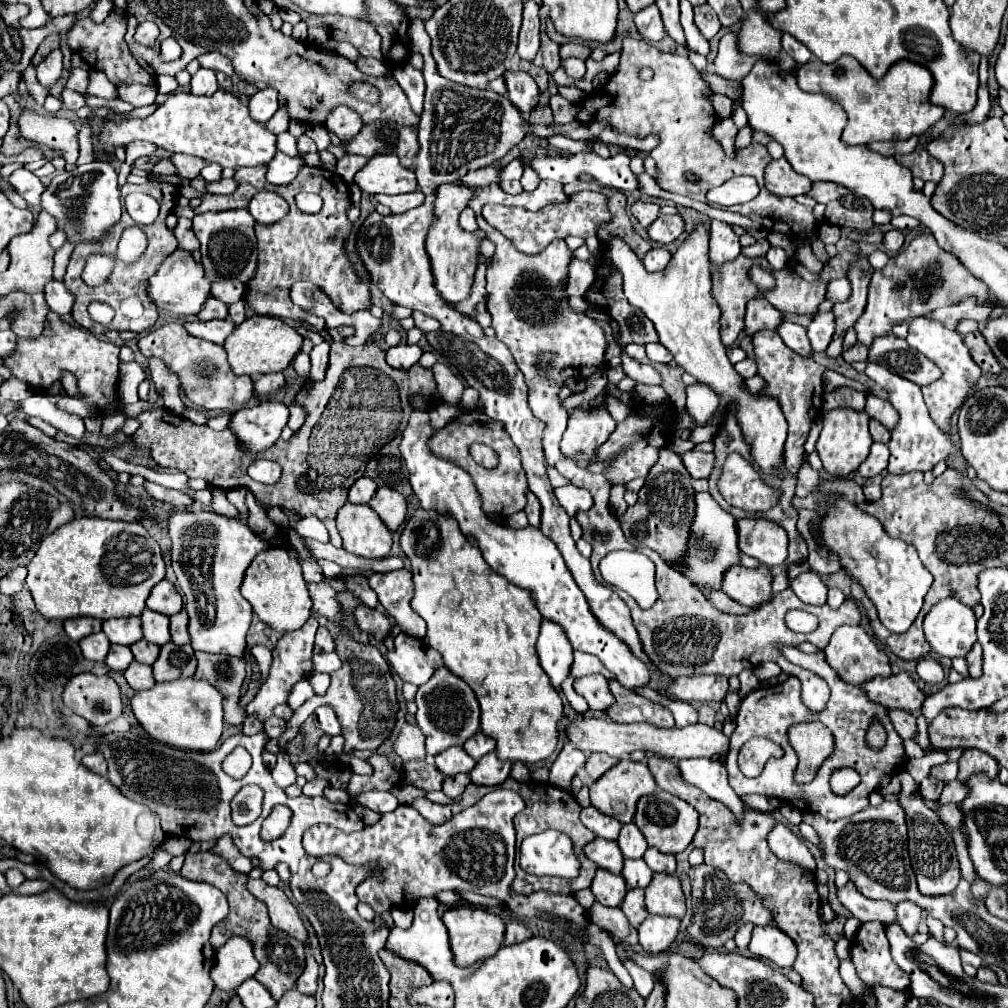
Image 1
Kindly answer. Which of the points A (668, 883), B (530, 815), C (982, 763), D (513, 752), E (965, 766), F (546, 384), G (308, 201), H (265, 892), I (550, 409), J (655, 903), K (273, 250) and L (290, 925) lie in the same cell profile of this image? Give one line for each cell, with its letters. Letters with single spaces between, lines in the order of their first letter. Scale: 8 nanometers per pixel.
A J
B
C E
D
F I
G
H L
K

